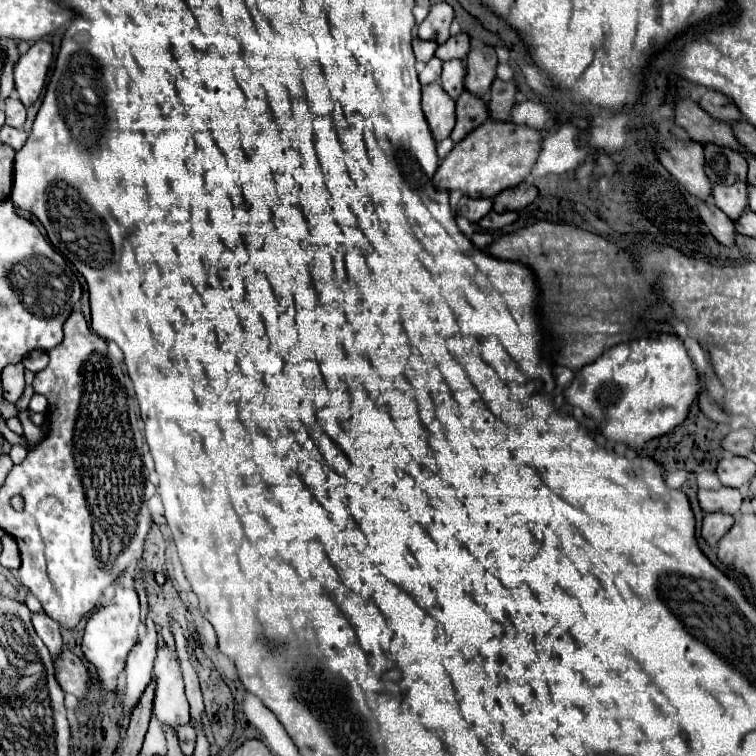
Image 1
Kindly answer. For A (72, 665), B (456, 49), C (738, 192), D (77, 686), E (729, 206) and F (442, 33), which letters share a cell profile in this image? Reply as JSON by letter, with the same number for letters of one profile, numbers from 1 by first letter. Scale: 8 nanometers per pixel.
{"A":1,"B":2,"C":3,"D":1,"E":3,"F":4}

